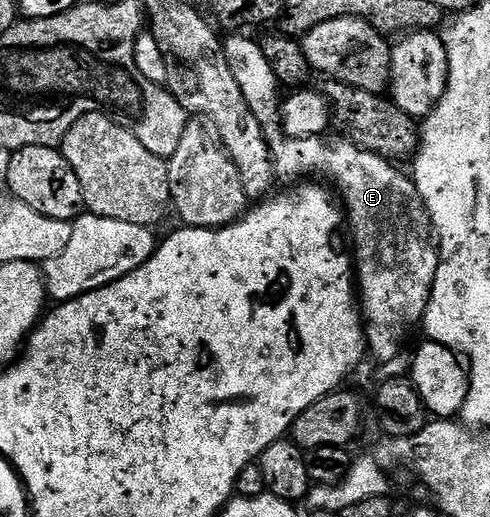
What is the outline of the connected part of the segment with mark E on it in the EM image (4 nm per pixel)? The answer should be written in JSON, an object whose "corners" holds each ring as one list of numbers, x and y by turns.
{"corners":[[232,33,229,39,223,40,224,52,226,53,226,61,230,65,230,73,234,73,234,81,238,81,238,89,242,89,242,97,246,97,246,105,250,105,250,109,254,113,254,117,258,117,261,127,264,129,264,134,268,136,270,140,270,146,272,149,272,162,274,164,274,171,277,176,280,175,284,179,296,179,295,181,303,180,305,177,320,177,316,175,325,175,329,179,327,182,331,184,333,188,338,192,340,190,339,198,344,198,343,206,346,208,346,219,352,222,352,239,356,242,356,255,354,251,354,279,358,284,358,306,362,312,362,319,364,322,364,337,366,340,367,350,370,355,373,355,380,363,388,363,396,354,400,351,400,346,404,343,404,338,412,331,412,326,419,324,424,317,424,310,426,305,430,301,432,296,432,286,434,285,434,277,436,276,436,270,440,264,440,253,437,244,434,242,434,232,432,229,432,218,430,213,426,209,426,205,422,201,422,197,418,193,416,184,412,182,411,178,407,174,404,175,399,171,395,162,386,160,380,155,375,155,372,151,364,151,357,143,351,143,347,137,341,137,339,134,332,135,333,133,325,133,323,135,311,135,305,139,295,139,289,135,282,133,280,125,280,112,282,110,282,84,274,77,274,69,270,69,270,61,266,61,266,53,262,53,259,42,254,38,251,39,251,34,248,33]]}

